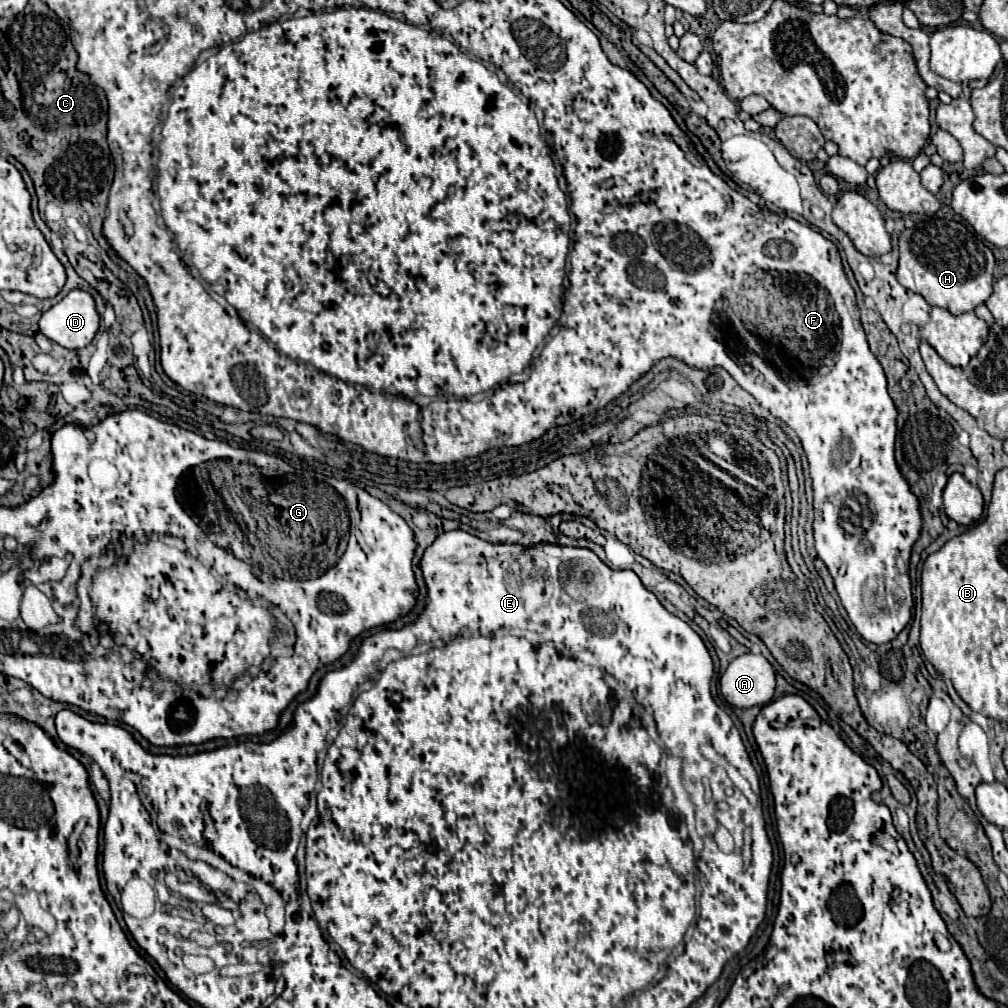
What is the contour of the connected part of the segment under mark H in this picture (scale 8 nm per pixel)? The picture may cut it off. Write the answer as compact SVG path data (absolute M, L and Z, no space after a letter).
M932 216L914 224L914 228L900 232L898 282L916 294L922 294L930 306L946 308L952 314L974 310L990 298L994 266L996 260L992 250L962 222Z

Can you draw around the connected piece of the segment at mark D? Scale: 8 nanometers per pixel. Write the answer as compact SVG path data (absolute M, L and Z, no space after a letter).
M70 290L40 318L40 332L70 350L84 348L98 330L100 316L94 298L84 290Z

